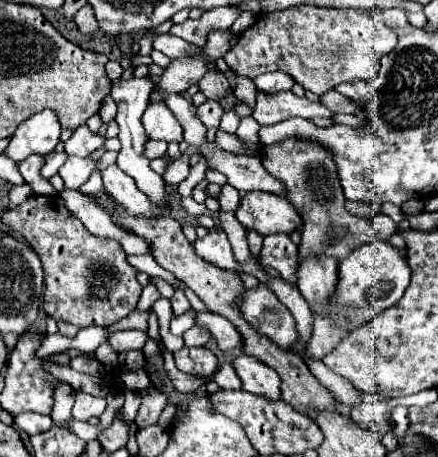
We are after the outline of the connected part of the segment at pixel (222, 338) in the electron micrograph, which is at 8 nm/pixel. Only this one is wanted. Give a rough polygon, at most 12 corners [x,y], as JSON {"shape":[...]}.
{"shape":[[195,312],[221,350],[241,348],[241,334],[215,312]]}

